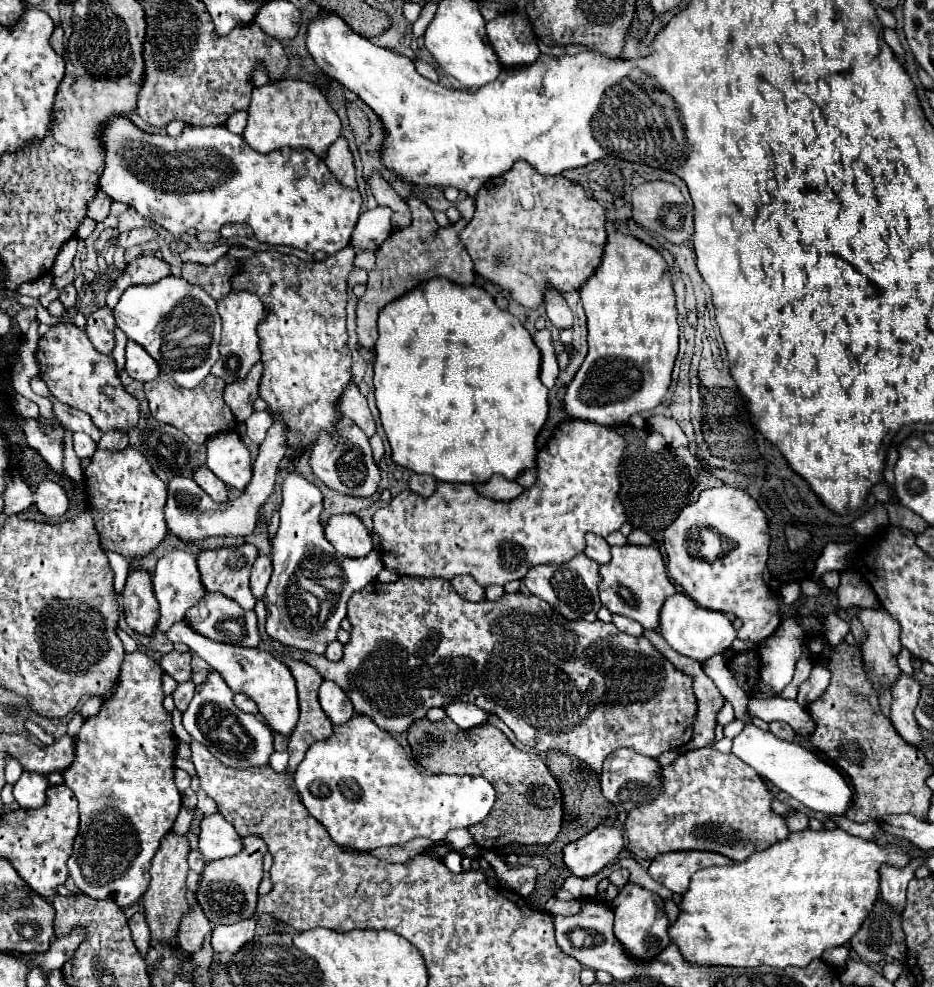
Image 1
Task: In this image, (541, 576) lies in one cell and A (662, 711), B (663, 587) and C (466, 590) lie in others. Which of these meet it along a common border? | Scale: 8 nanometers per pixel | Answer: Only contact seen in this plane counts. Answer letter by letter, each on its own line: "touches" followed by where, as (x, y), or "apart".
A: touches (561, 613)
B: touches (597, 586)
C: apart

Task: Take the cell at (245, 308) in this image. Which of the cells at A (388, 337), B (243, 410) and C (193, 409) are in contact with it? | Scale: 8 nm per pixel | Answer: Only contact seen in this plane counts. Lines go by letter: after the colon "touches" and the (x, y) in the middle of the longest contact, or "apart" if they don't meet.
A: apart
B: touches (245, 375)
C: touches (218, 377)

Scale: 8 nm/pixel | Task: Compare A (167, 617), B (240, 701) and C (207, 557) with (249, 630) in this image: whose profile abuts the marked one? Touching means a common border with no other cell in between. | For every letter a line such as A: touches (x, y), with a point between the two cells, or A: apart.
A: touches (194, 604)
B: apart
C: touches (230, 599)

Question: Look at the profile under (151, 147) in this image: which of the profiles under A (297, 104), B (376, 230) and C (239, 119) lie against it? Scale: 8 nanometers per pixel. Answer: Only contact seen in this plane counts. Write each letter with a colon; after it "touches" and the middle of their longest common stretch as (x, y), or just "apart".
A: touches (280, 148)
B: touches (354, 228)
C: touches (231, 131)

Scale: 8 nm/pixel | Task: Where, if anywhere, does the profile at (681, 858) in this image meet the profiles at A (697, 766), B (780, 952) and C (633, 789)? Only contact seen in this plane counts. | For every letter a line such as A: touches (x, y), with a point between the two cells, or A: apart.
A: touches (696, 849)
B: touches (704, 868)
C: apart

